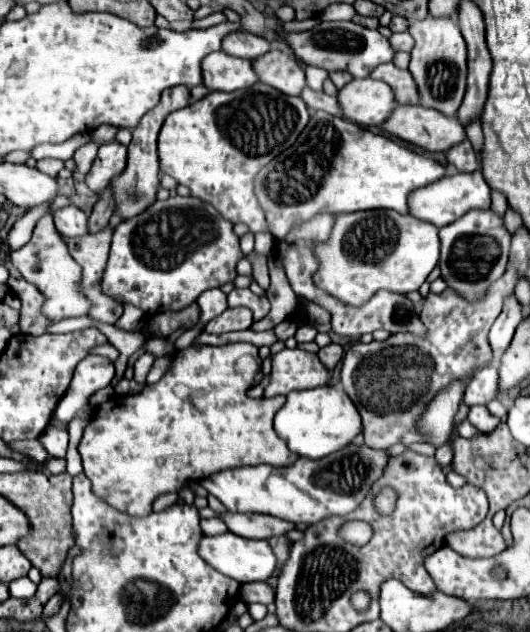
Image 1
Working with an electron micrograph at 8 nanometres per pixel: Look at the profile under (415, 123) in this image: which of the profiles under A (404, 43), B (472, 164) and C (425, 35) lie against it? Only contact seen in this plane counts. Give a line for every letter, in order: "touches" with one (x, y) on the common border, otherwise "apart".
A: apart
B: touches (456, 145)
C: touches (437, 110)

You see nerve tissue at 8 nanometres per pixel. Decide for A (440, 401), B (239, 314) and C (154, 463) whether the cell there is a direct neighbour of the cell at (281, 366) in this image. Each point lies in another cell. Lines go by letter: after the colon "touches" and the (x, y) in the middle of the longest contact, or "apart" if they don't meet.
A: apart
B: apart
C: touches (274, 396)

